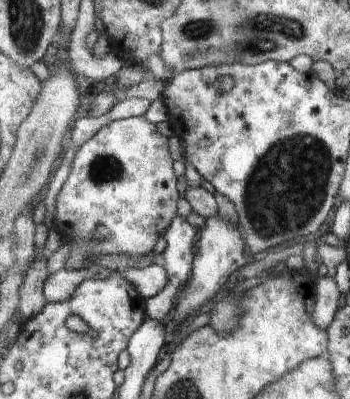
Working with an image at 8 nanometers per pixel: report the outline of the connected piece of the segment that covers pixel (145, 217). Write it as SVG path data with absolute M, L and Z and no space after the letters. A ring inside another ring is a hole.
M144 115L114 119L100 128L92 138L83 142L75 152L66 182L57 195L54 212L54 228L61 234L63 244L68 243L71 246L65 268L82 268L86 271L89 258L98 253L138 256L152 252L160 234L170 228L168 224L174 221L176 216L176 202L180 196L172 164L174 162L168 152L168 138L164 138L156 130L156 125L150 123ZM100 226L110 230L111 236L104 241L94 241L93 234Z

